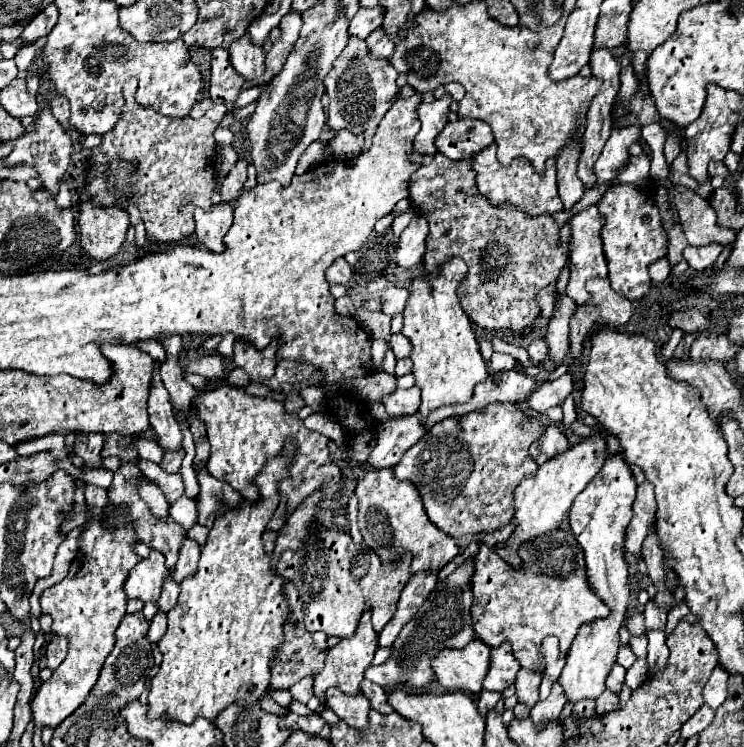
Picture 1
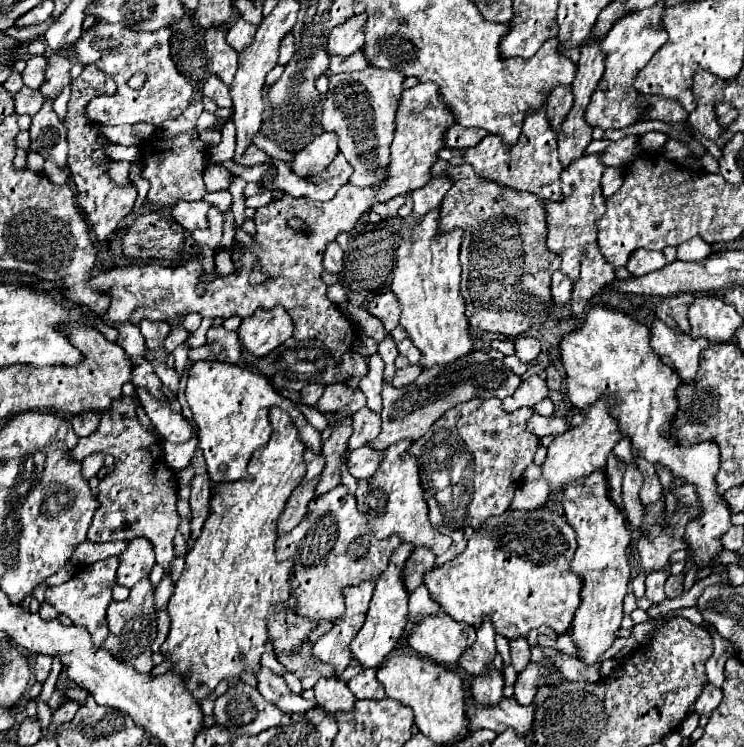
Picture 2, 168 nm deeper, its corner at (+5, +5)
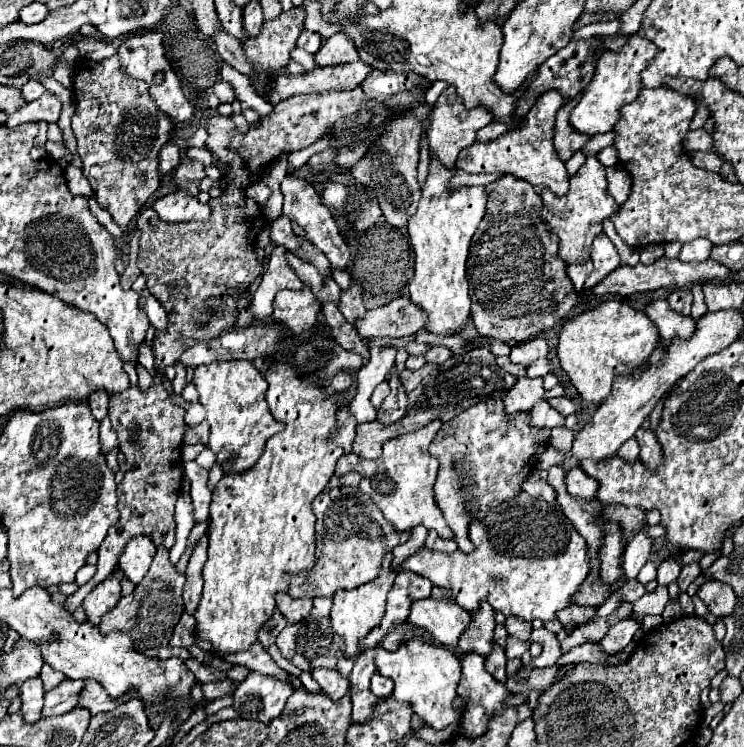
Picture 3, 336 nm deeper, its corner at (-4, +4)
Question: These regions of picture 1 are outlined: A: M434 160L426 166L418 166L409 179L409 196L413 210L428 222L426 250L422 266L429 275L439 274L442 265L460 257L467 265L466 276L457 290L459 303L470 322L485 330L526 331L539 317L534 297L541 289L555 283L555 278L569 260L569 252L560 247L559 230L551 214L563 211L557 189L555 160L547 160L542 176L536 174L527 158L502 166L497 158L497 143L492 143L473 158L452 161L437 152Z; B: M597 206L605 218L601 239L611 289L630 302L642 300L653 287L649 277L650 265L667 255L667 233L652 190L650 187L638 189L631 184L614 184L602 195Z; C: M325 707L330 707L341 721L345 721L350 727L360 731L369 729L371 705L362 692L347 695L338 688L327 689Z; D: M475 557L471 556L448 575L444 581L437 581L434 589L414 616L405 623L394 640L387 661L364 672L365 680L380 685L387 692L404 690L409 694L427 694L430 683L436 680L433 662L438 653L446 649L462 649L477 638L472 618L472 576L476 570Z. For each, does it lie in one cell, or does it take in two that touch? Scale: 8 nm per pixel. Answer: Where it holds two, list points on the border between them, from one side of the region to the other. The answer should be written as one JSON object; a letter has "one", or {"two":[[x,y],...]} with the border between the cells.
{"A":{"two":[[473,158],[477,190],[490,203],[511,204],[527,215],[550,214]]},"B":"one","C":"one","D":"one"}

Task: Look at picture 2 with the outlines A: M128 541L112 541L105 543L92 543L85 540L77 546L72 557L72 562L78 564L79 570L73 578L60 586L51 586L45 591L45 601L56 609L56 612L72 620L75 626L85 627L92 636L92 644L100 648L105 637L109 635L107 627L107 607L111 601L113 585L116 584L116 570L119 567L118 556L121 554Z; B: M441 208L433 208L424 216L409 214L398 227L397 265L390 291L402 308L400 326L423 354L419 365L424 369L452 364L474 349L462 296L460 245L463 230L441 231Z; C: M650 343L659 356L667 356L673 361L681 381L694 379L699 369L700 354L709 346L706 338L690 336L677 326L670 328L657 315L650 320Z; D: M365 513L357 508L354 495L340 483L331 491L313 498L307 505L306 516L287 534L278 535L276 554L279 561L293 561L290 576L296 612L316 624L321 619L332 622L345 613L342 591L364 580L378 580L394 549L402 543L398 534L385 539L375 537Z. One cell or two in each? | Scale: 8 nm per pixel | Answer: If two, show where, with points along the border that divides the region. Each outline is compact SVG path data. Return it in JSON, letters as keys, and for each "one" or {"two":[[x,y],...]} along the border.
{"A":{"two":[[117,557],[106,557],[79,568]]},"B":"one","C":"one","D":"one"}

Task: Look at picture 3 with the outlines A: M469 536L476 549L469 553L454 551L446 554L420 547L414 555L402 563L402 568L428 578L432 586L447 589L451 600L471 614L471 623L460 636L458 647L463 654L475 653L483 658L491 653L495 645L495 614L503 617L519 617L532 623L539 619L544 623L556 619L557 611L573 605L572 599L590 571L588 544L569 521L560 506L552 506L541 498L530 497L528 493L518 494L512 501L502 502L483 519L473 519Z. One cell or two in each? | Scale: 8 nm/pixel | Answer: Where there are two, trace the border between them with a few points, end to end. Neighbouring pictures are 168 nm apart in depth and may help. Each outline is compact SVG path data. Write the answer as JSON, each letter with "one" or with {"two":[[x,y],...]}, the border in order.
{"A":{"two":[[496,612],[485,600],[482,600],[478,607],[470,613]]}}

